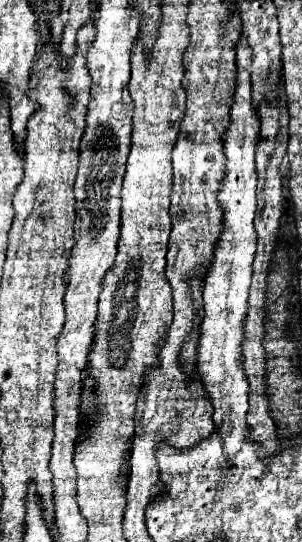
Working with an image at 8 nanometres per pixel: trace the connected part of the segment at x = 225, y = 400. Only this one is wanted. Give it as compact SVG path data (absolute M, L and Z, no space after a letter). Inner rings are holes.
M244 38L236 46L236 92L234 106L230 110L230 126L224 136L226 146L226 180L218 194L218 202L224 210L224 230L214 252L214 262L204 280L204 318L198 348L198 372L204 388L214 404L214 424L224 438L224 454L232 462L246 436L246 412L248 412L248 380L242 368L242 342L244 342L244 320L248 312L248 290L252 282L252 262L256 254L256 164L254 152L260 138L260 118L252 110L250 100L250 48Z

